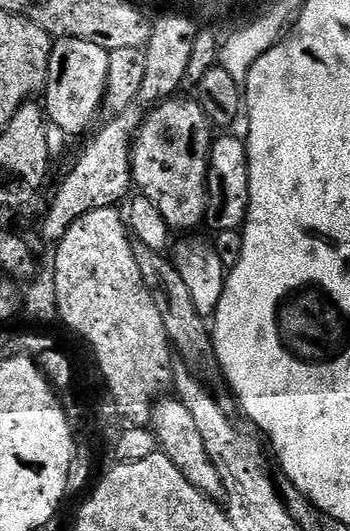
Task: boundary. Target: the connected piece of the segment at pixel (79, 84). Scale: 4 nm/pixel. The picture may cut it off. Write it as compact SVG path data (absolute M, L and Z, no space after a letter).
M62 37L53 41L53 50L43 90L43 108L48 120L66 135L81 133L103 109L107 79L109 50L99 47L97 41Z

